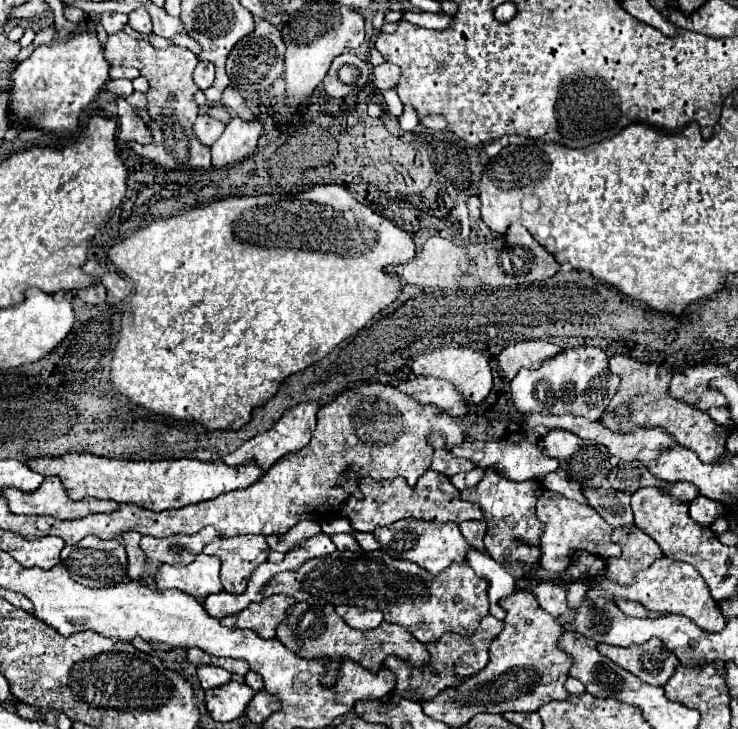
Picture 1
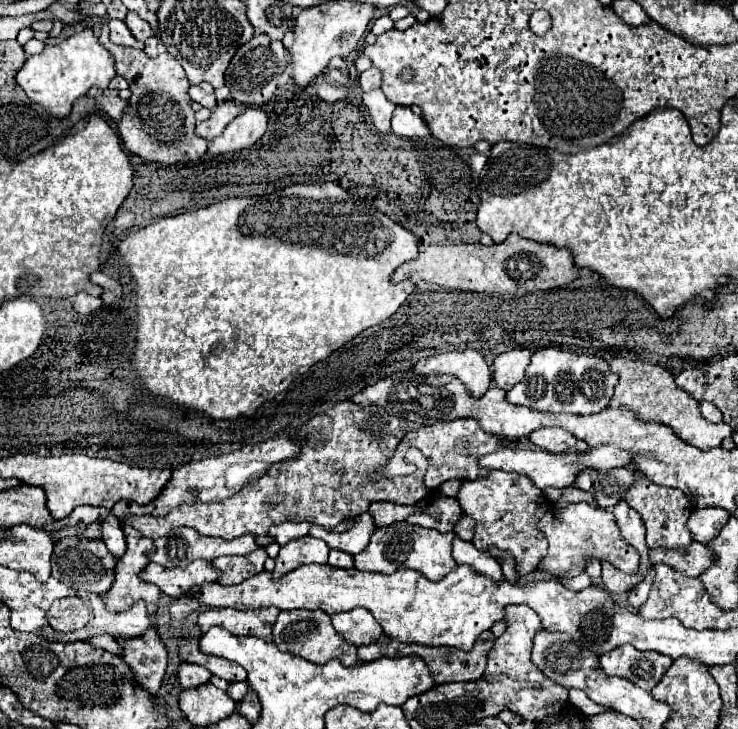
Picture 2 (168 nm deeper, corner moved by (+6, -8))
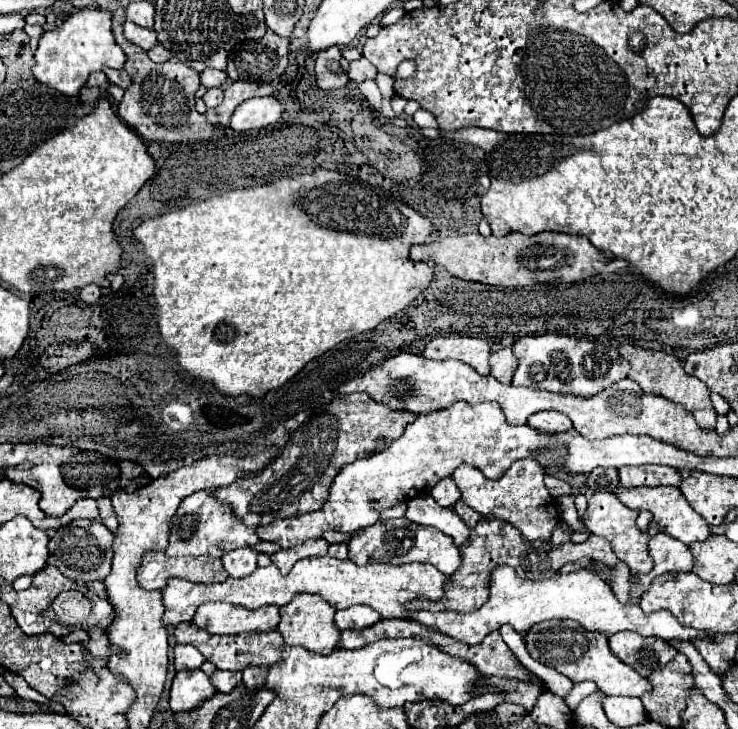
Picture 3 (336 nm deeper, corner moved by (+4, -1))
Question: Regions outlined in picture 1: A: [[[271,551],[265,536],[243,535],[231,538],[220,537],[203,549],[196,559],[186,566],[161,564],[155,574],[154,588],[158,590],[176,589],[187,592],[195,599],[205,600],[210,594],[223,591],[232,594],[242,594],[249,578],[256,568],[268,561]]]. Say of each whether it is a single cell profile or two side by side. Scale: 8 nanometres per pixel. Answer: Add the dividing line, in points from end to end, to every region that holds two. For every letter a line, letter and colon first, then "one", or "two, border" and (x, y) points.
A: two, border (203, 553), (212, 554), (220, 561), (219, 577), (223, 590)

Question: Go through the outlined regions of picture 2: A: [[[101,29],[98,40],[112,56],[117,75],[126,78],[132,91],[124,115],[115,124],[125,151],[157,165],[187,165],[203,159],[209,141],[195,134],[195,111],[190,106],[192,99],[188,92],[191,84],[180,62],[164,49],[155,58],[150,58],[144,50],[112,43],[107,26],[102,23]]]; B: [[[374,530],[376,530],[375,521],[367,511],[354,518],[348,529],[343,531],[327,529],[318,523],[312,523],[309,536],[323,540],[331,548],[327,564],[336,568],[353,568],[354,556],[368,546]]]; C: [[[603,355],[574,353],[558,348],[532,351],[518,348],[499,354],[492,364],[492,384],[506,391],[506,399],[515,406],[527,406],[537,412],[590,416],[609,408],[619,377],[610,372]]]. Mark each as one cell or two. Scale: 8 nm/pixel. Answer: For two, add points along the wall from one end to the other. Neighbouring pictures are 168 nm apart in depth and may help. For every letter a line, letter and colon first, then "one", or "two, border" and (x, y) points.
A: one
B: two, border (331, 549), (347, 551), (353, 556)
C: two, border (533, 351), (525, 368), (524, 376), (518, 383), (506, 391)

